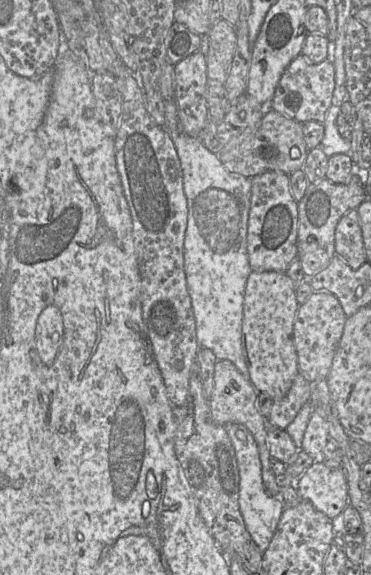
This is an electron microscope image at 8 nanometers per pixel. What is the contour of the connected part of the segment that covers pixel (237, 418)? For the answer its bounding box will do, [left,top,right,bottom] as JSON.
[209,360,279,497]

